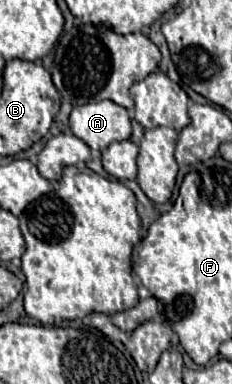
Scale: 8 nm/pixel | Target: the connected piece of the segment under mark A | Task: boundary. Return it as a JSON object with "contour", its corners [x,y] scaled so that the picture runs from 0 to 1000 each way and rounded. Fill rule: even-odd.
{"contour":[[[487,263],[332,273],[297,305],[306,341],[392,388],[444,393],[487,367],[565,357],[565,310],[539,279]]]}

